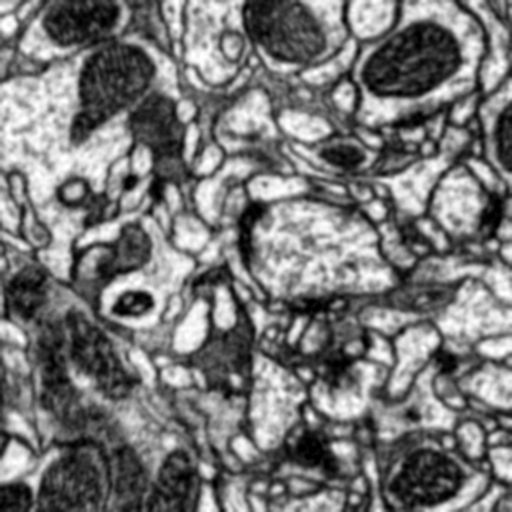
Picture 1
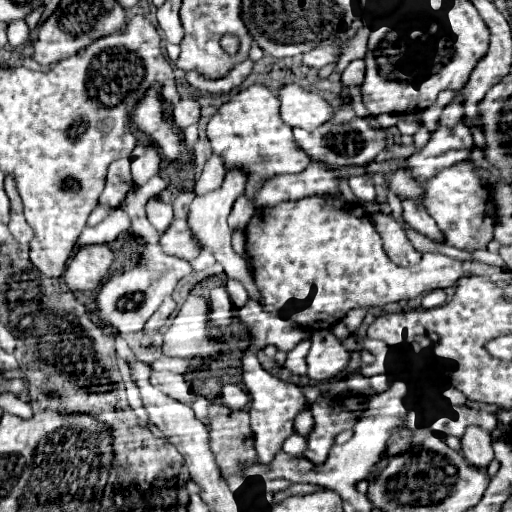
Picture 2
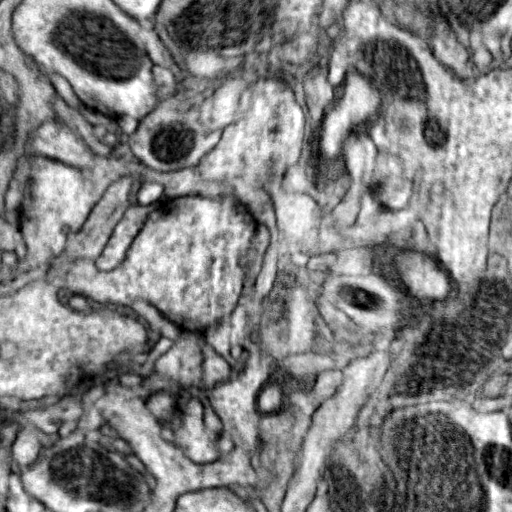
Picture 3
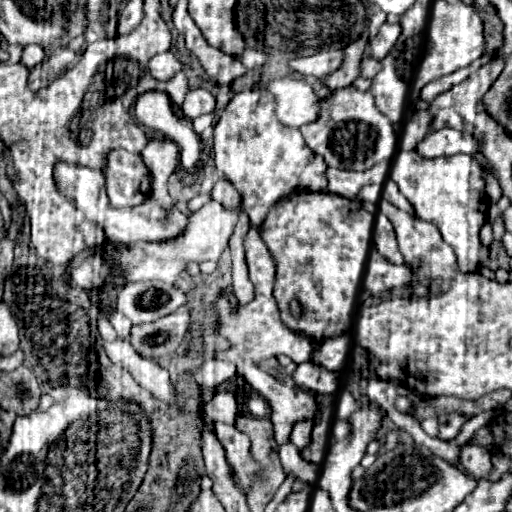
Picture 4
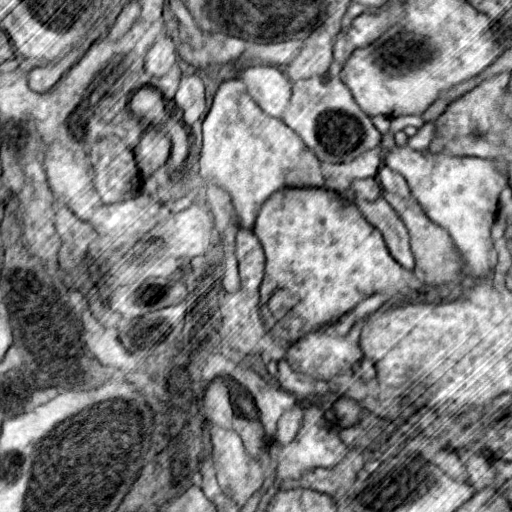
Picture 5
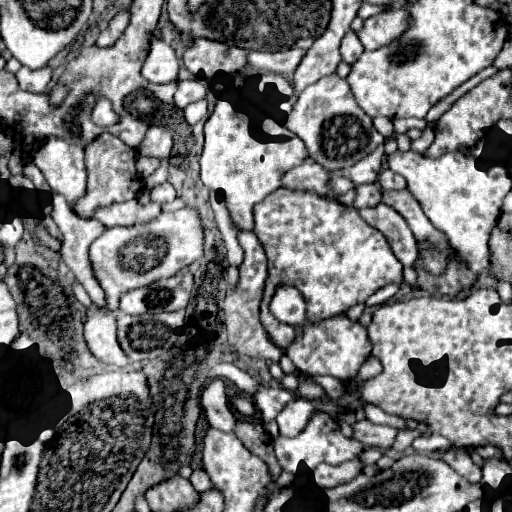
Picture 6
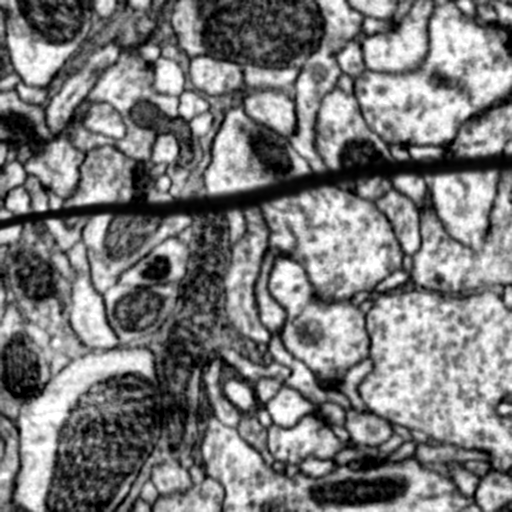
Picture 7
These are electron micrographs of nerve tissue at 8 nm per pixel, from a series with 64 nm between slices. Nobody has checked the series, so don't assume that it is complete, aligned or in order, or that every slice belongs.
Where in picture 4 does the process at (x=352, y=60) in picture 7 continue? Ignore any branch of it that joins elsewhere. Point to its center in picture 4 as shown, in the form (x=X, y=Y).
(x=370, y=67)

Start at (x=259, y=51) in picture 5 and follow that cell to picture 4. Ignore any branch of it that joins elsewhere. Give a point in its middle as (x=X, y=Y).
(x=328, y=61)

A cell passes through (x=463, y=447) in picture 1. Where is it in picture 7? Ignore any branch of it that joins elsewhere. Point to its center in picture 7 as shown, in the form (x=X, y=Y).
(x=497, y=489)

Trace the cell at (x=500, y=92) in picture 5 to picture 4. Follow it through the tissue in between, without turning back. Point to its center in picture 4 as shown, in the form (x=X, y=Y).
(x=461, y=108)

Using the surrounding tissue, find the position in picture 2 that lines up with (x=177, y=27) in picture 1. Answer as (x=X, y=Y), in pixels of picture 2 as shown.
(x=171, y=32)

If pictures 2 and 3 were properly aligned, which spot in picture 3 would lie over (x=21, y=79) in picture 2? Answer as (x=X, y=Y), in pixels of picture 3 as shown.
(x=487, y=86)

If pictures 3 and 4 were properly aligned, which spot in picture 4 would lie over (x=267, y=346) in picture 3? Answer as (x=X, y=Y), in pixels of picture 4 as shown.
(x=245, y=354)

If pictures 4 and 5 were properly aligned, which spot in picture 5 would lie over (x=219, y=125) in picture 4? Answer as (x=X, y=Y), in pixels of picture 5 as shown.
(x=207, y=118)

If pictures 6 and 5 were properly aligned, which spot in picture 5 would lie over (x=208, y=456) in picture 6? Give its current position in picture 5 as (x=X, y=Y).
(x=216, y=461)

